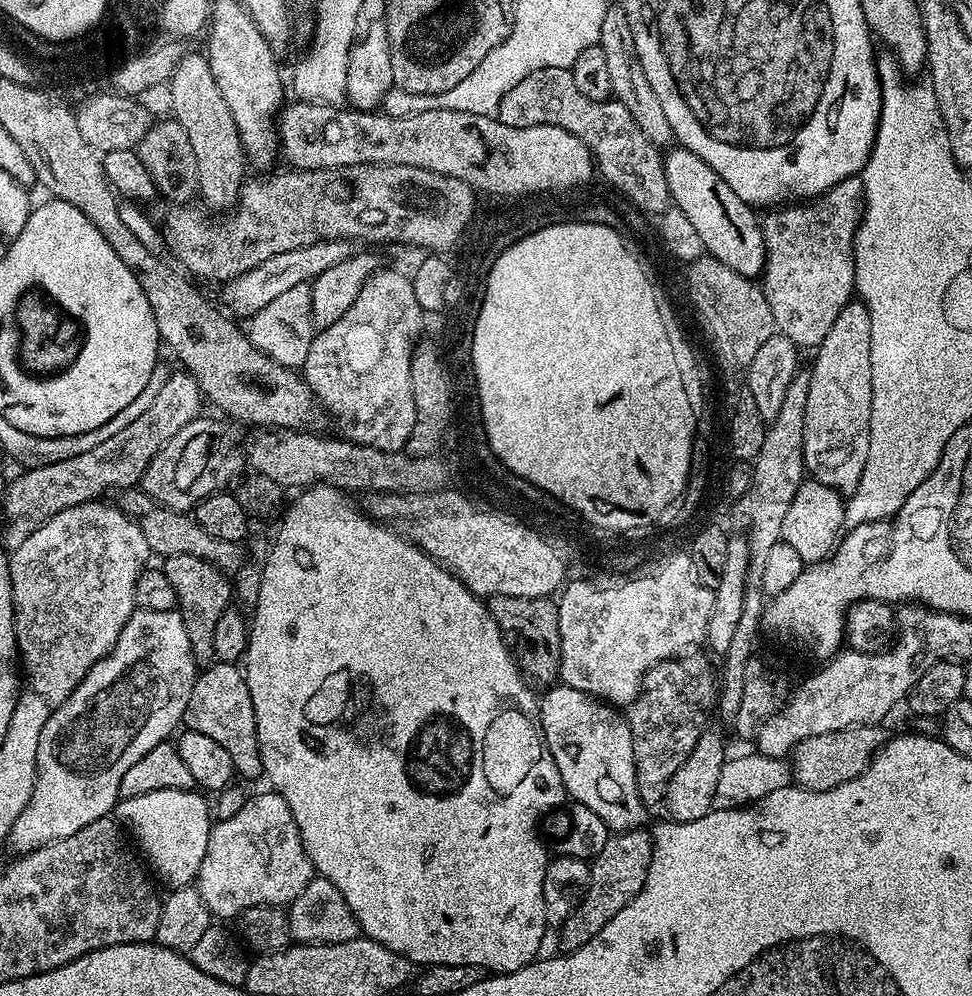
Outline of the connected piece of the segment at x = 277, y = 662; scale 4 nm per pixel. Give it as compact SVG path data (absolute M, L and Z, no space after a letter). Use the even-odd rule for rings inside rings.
M321 482L315 483L311 487L305 487L299 495L301 496L292 505L290 505L291 503L287 505L286 511L279 521L281 524L280 529L276 532L276 541L273 539L268 549L268 557L265 559L261 574L261 589L258 593L257 604L250 616L246 659L242 664L244 681L248 683L250 690L250 702L254 702L258 746L264 767L263 775L266 780L268 776L269 782L272 783L269 785L290 806L290 810L294 814L294 822L298 826L298 834L302 838L302 846L310 858L313 869L319 875L325 876L336 887L338 894L342 894L342 898L346 898L346 906L350 906L361 933L367 939L394 950L394 954L406 957L416 966L465 964L466 966L478 966L481 970L487 970L492 974L503 974L525 968L527 964L537 959L539 952L536 951L539 950L540 943L544 940L544 931L549 927L546 922L542 890L544 889L544 875L550 863L550 855L548 856L543 842L540 841L539 834L536 833L536 823L539 822L540 816L546 815L551 808L558 807L563 800L566 800L562 774L558 774L558 766L554 762L550 750L544 745L544 733L538 719L537 697L535 695L532 697L531 690L527 688L529 685L520 669L517 668L515 659L508 650L508 645L504 643L499 626L494 622L492 615L488 613L487 603L481 597L470 592L457 576L447 572L436 560L431 560L419 546L411 544L399 531L369 518L357 505L356 509L348 501L350 496L347 491L341 491L339 488L333 487L331 483Z

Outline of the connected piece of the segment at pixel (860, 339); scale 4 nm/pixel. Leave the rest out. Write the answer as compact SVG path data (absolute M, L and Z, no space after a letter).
M849 301L826 338L817 345L814 368L808 374L806 422L803 423L805 471L844 496L859 489L869 457L873 396L871 327L869 310L863 301Z

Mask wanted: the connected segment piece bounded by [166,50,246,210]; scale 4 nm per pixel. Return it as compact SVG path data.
M192 50L187 56L182 57L166 90L172 99L171 115L180 123L182 130L186 130L190 146L194 150L194 162L198 162L199 195L202 200L204 196L205 202L209 205L204 204L209 209L231 209L246 181L246 157L238 126L234 122L234 114L230 114L230 106L226 106L222 90L218 90L218 82L210 70L207 55L200 53L199 56L196 50Z

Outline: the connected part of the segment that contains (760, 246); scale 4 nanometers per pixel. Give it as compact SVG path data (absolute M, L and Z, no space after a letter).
M676 146L673 152L663 157L664 173L668 183L668 194L671 203L686 214L704 243L704 251L709 256L718 258L730 270L738 270L738 274L756 278L763 273L766 246L764 245L764 229L761 217L755 216L753 205L747 204L698 154Z

